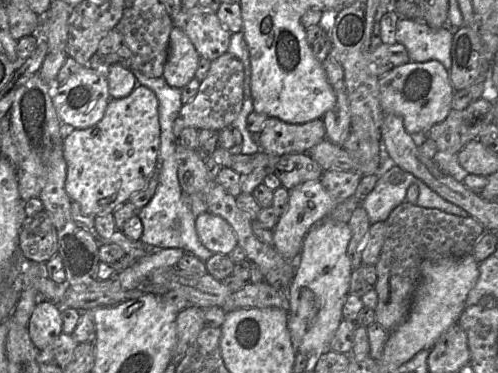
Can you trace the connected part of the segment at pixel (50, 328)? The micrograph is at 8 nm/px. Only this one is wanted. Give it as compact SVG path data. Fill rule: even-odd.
M48 300L38 302L34 308L27 329L39 350L53 343L63 333L61 313L61 310Z

